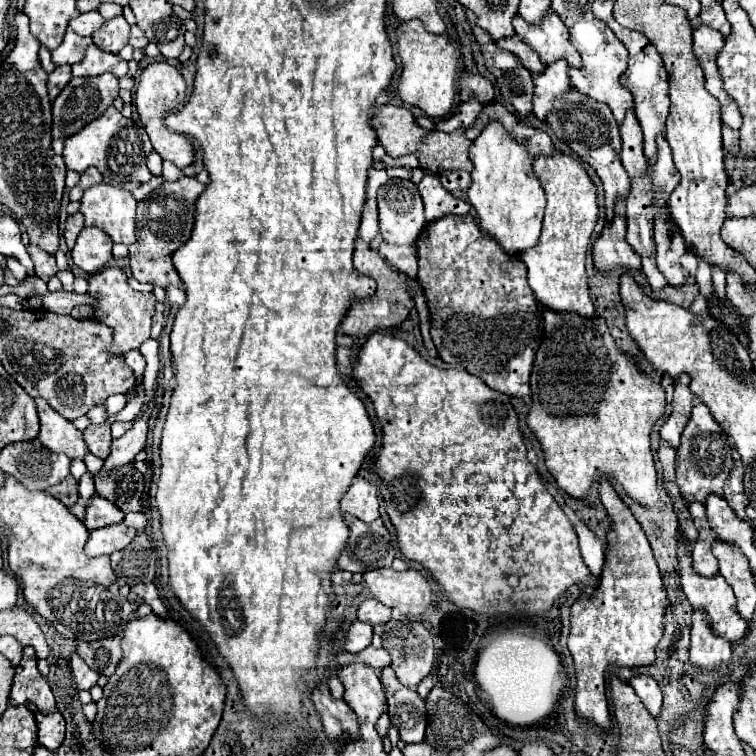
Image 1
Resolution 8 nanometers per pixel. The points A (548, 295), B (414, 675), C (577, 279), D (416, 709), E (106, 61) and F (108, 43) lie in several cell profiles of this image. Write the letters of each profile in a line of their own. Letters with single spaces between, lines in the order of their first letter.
A C
B
D
E
F

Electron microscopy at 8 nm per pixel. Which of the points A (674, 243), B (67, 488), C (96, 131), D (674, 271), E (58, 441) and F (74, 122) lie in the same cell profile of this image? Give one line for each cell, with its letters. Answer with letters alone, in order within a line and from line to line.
A D
B
C
E
F

